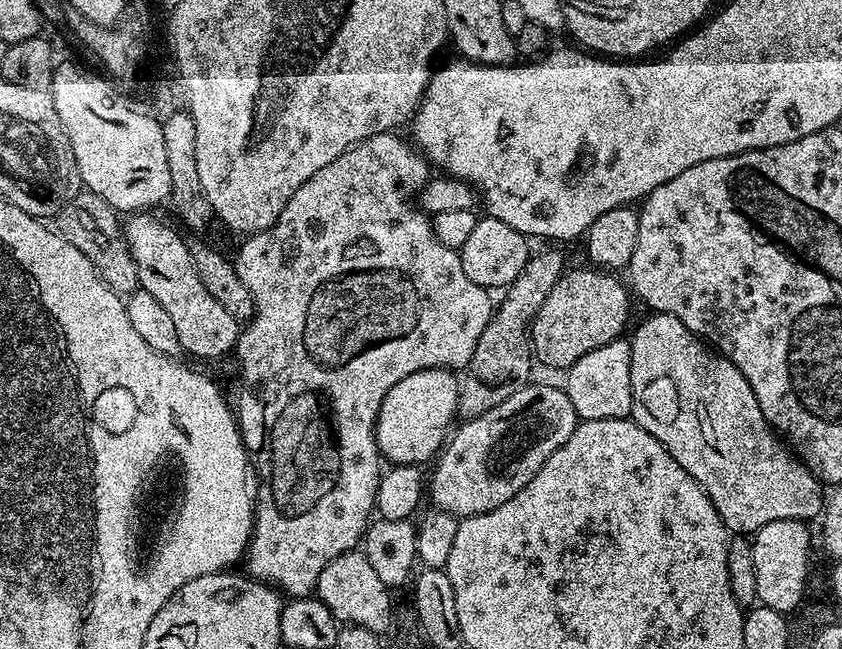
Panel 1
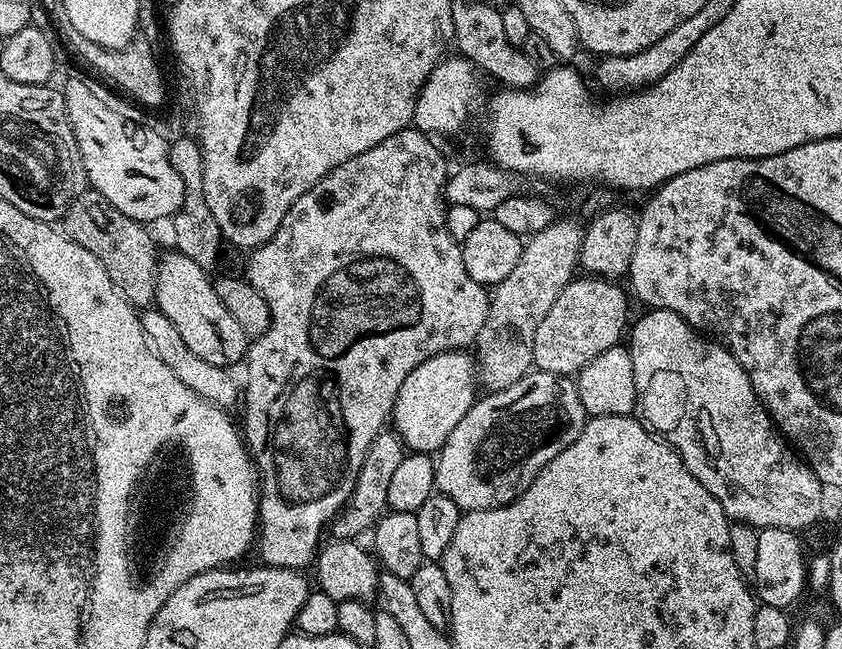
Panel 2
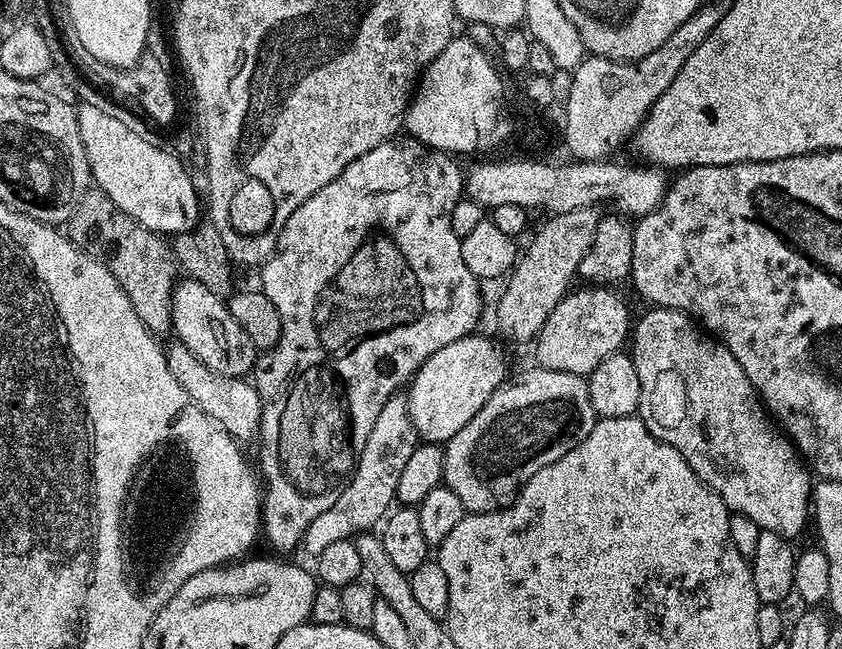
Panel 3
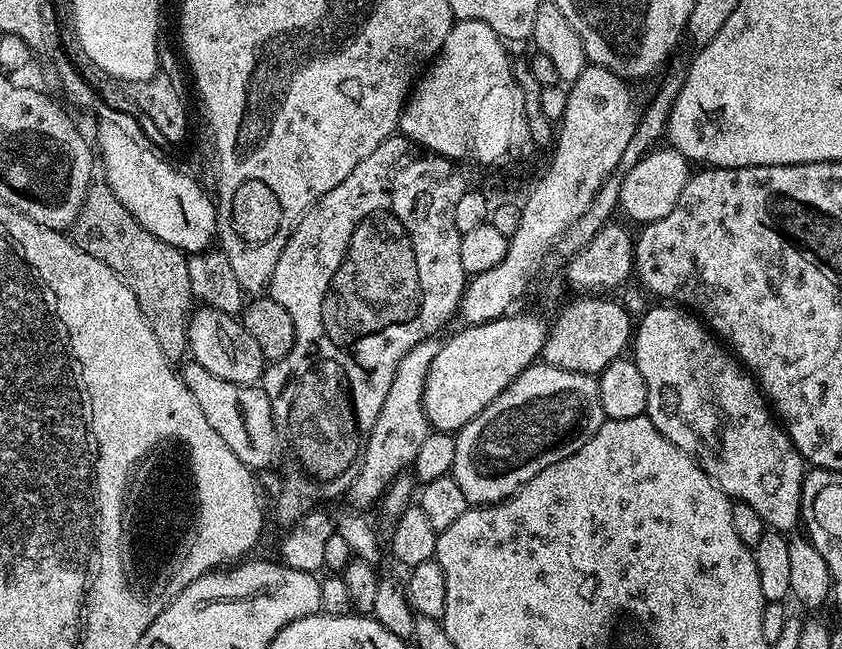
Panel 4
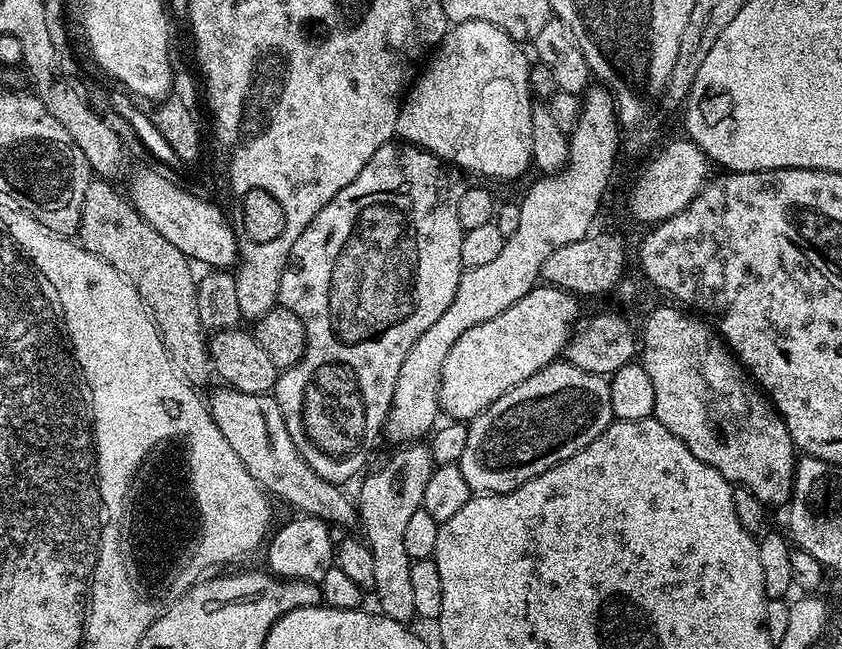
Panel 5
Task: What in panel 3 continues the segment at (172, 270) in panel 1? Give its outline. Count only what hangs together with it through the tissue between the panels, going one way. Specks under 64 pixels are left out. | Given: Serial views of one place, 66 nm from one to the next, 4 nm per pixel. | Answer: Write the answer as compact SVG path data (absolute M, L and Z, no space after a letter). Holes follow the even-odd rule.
M184 278L177 283L170 293L172 306L172 327L175 339L181 340L210 370L227 376L247 377L255 369L258 350L246 330L234 322L234 314L230 314L227 303L214 290L206 290L202 282Z

